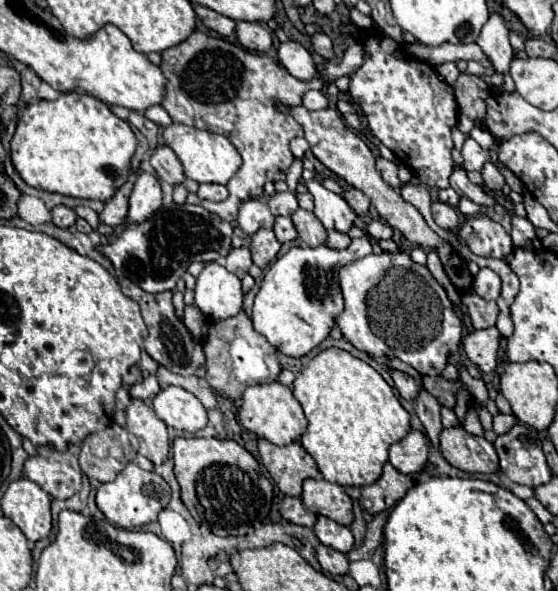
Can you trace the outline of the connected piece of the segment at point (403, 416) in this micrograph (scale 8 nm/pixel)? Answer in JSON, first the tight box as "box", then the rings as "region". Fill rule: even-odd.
{"box":[293,349,409,487],"region":[[[325,349],[297,375],[293,395],[301,403],[309,427],[301,437],[321,475],[343,487],[371,485],[381,477],[389,445],[409,433],[409,413],[387,381],[365,361],[343,349]]]}

